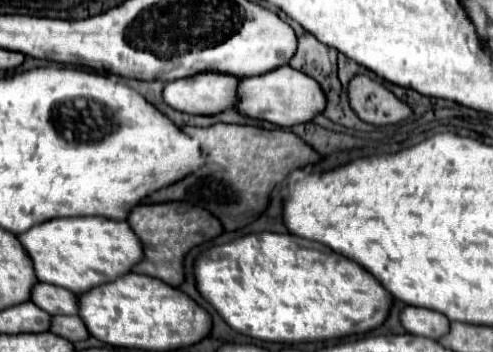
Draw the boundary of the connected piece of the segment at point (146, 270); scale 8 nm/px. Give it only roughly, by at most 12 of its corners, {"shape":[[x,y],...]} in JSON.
{"shape":[[188,202],[138,204],[126,218],[144,256],[132,272],[170,286],[184,254],[222,234]]}

